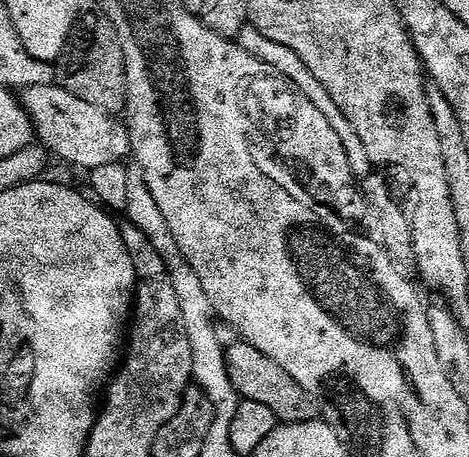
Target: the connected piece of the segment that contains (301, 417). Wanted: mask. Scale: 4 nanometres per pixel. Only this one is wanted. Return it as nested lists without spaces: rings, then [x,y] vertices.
[[[235,340],[232,346],[230,343],[226,347],[225,353],[229,380],[240,399],[265,404],[265,408],[269,408],[275,419],[283,424],[313,422],[320,417],[315,399],[309,396],[309,392],[305,392],[305,388],[301,388],[301,384],[297,384],[297,380],[293,380],[293,376],[289,376],[289,372],[285,372],[285,368],[281,368],[281,364],[269,360],[265,352],[253,348],[245,341]]]

